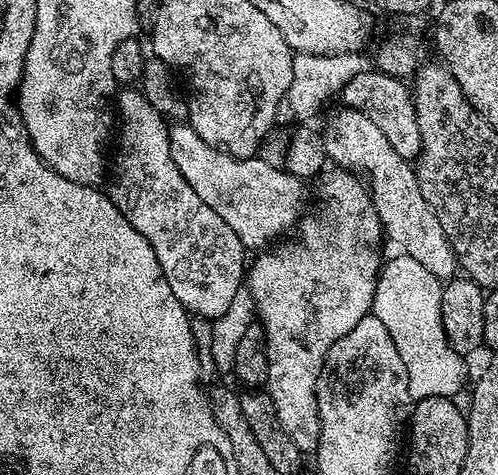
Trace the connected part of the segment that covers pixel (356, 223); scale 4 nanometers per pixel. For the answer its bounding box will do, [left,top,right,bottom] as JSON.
[247,171,383,454]

